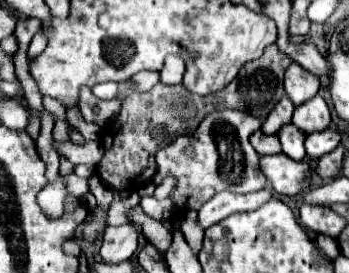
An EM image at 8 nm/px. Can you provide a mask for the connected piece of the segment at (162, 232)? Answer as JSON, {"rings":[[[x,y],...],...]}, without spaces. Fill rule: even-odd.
{"rings":[[[136,205],[129,212],[126,211],[126,217],[129,218],[131,223],[138,224],[144,237],[146,237],[146,241],[150,241],[160,253],[166,253],[166,249],[172,243],[172,233],[164,227],[164,223],[150,218],[142,211],[140,205]]]}

